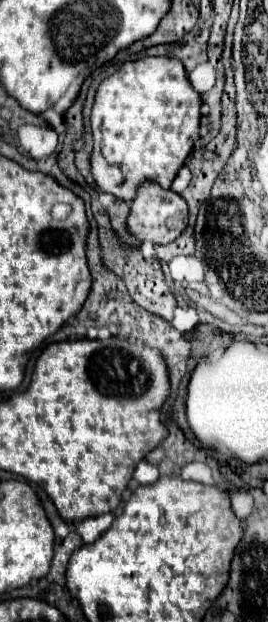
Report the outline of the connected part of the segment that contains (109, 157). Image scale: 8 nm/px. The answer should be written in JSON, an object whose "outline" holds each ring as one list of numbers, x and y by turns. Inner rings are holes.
{"outline":[[144,57,144,59,138,59,138,61,130,61,130,63,124,63,114,75,110,75,100,87,98,87,98,93,96,93,96,101,94,101,94,109,92,109,92,133,94,133,94,153,92,153,92,175,96,179,96,185,100,187,100,191,104,193,110,193,114,195,116,199,122,199,122,201,132,201,136,197,136,189,146,183,146,181,154,181,158,183,162,189,170,189,178,169,184,165,186,157,192,153,194,149,194,143,196,139,200,137,198,135,198,127,200,127,200,107,202,107,202,99,200,95,194,91,194,87,190,85,188,77,186,77,186,69,182,65,180,59,174,59,174,57]]}

